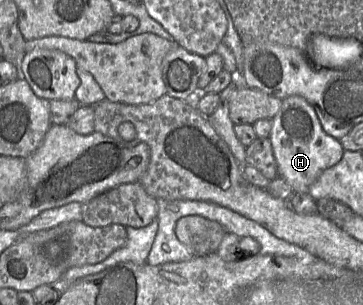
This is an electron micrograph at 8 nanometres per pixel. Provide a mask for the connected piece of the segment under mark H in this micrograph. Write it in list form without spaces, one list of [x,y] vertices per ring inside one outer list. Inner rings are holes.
[[[297,95],[282,100],[279,111],[272,118],[268,138],[276,160],[278,177],[283,178],[294,193],[308,192],[317,177],[327,168],[337,164],[345,151],[340,140],[323,130],[314,108],[306,99]]]

